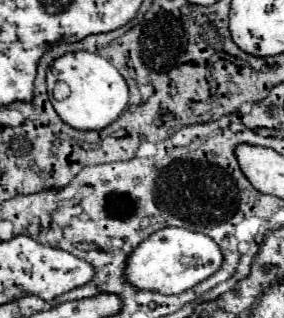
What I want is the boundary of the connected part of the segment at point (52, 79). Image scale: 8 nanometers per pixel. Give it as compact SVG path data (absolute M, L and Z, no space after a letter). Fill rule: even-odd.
M68 52L60 58L56 58L50 68L46 70L46 86L48 94L52 94L52 88L56 82L64 82L70 86L70 96L62 102L50 98L56 114L72 128L78 130L102 130L110 122L114 122L126 102L128 102L128 86L120 72L100 54L92 52Z

